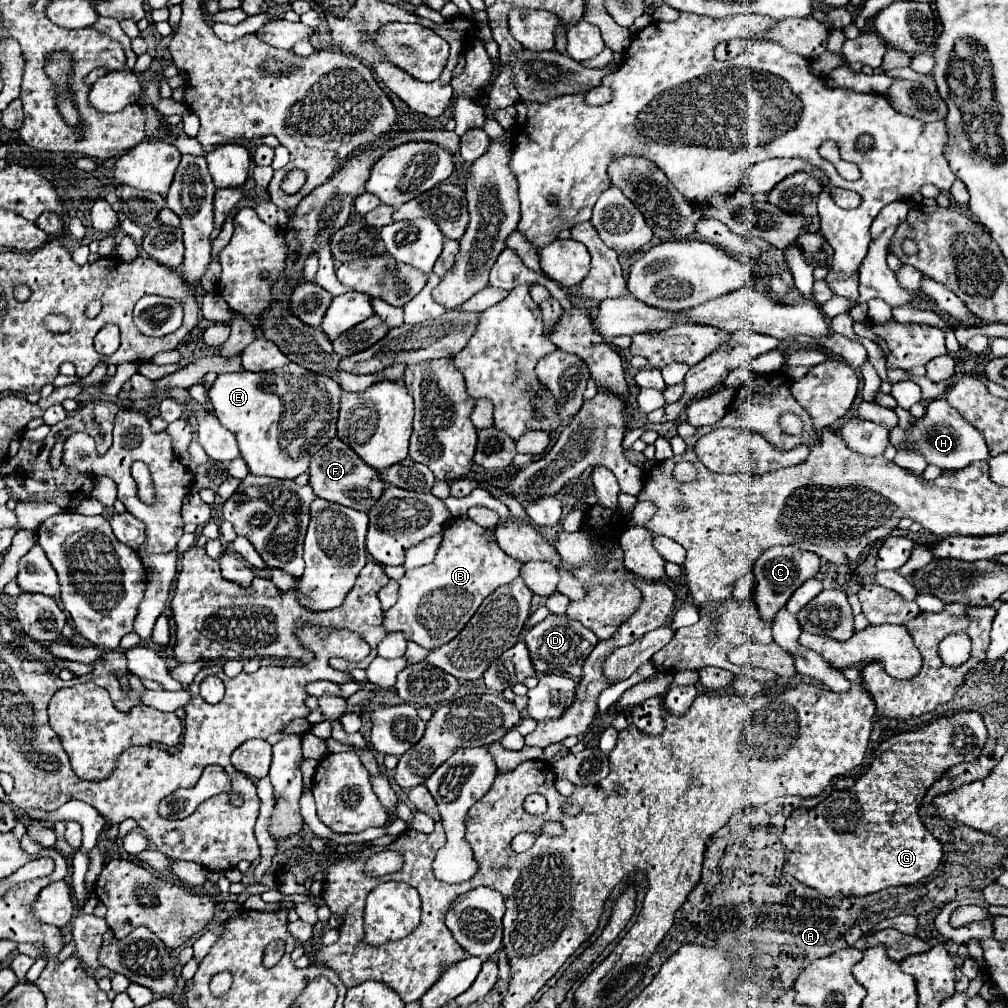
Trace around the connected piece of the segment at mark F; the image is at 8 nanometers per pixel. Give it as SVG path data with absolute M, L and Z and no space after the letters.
M337 437L329 445L325 445L319 453L313 455L309 475L311 475L309 483L313 485L313 491L317 493L317 497L339 505L347 505L365 513L371 509L373 503L377 503L377 499L385 489L385 481L381 479L381 475L373 467L363 463L363 459L359 459L359 455Z

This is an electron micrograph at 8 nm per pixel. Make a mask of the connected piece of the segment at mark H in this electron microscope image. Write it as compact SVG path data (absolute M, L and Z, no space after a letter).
M943 397L929 401L925 415L921 419L915 419L915 423L909 429L893 427L891 445L897 451L905 449L905 451L921 453L929 465L935 465L941 471L959 471L959 469L965 469L973 461L989 459L989 451L987 451L981 431L975 429L971 423L967 423Z

